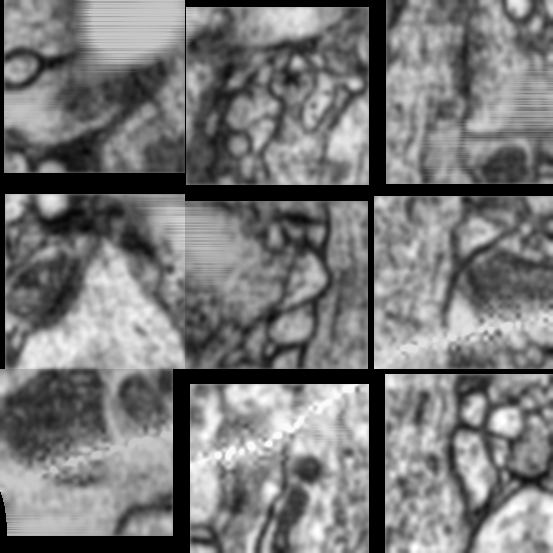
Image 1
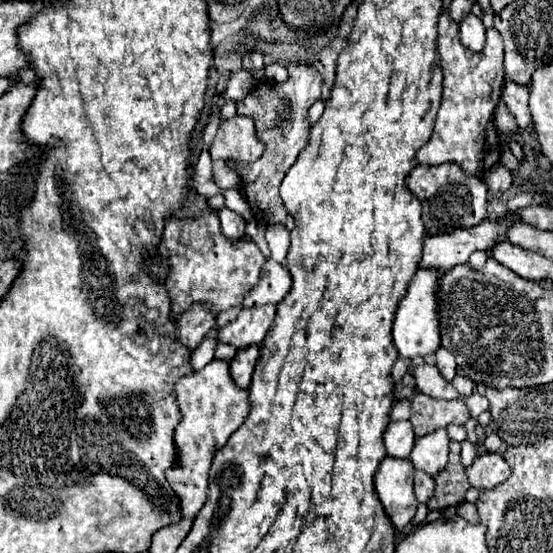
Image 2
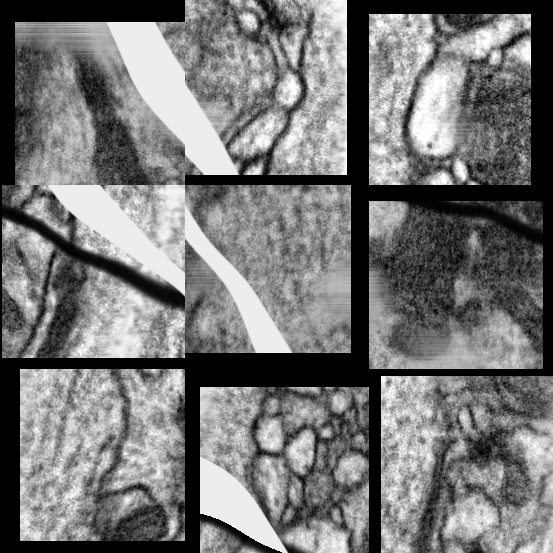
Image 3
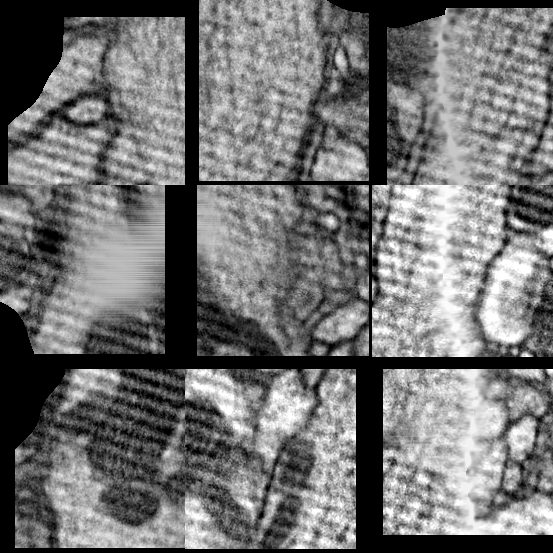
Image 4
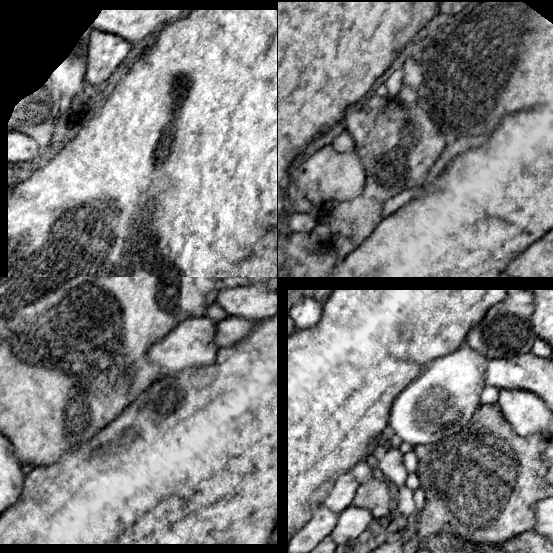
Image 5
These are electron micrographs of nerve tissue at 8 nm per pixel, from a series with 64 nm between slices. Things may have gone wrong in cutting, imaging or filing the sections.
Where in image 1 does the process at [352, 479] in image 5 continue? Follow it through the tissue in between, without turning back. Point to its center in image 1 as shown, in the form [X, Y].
[474, 408]

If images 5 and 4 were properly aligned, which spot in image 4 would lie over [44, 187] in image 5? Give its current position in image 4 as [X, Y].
[58, 322]

